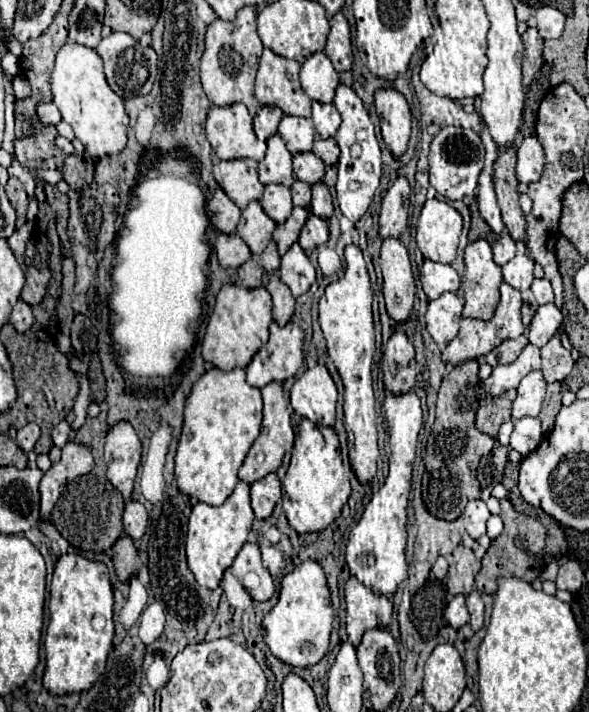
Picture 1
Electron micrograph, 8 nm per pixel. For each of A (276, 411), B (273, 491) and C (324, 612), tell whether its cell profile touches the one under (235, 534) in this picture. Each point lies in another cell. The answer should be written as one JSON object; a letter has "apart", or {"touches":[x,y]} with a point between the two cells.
{"A":{"touches":[245,482]},"B":{"touches":[250,503]},"C":"apart"}

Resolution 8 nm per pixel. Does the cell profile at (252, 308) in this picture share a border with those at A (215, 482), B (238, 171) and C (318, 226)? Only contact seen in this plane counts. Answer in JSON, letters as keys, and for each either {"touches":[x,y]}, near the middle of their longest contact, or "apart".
{"A":{"touches":[225,370]},"B":"apart","C":"apart"}

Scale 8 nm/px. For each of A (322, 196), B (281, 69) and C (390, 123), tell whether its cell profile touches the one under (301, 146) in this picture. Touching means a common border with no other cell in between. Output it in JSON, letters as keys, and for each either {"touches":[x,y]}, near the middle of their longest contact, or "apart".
{"A":"apart","B":{"touches":[297,116]},"C":"apart"}

